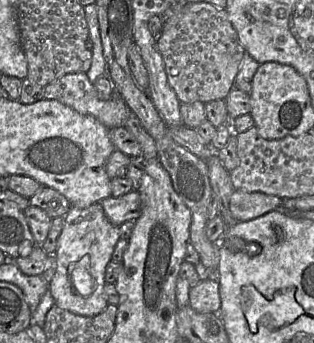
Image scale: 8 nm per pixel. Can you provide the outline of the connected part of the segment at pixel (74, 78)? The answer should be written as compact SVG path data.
M86 73L64 75L43 88L43 97L57 100L82 115L92 116L108 129L125 127L132 112L122 97L114 95L114 89L110 99L101 99Z

